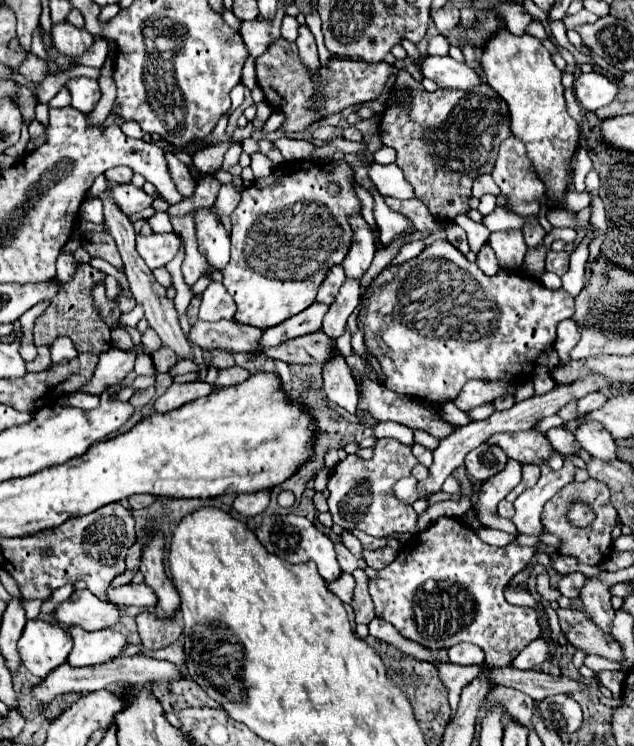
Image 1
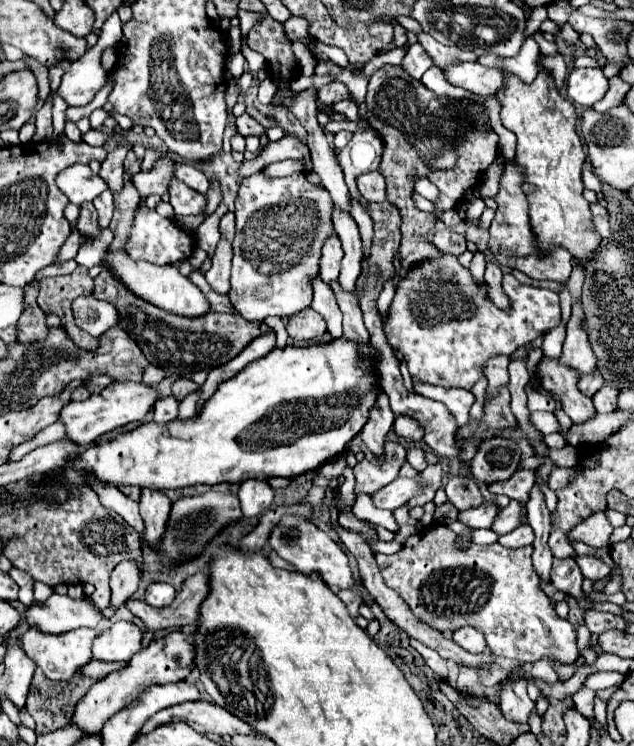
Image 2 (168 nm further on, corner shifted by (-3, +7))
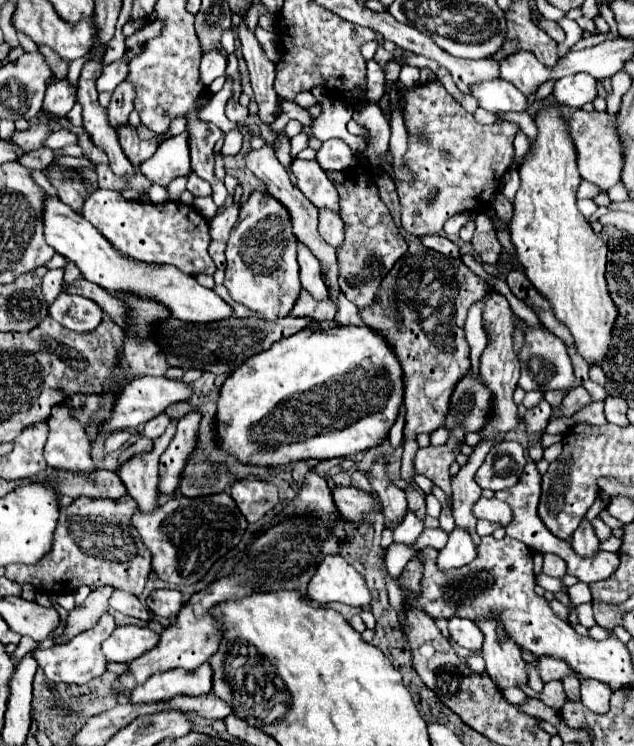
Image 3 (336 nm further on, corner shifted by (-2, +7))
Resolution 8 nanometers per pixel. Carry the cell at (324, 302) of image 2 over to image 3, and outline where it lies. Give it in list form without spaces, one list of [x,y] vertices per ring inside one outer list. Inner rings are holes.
[[[298,243],[298,263],[300,263],[302,287],[308,293],[312,293],[312,297],[316,297],[318,301],[328,299],[328,289],[326,289],[326,285],[322,281],[322,275],[320,275],[320,263],[308,251],[308,247],[304,247],[302,243]]]

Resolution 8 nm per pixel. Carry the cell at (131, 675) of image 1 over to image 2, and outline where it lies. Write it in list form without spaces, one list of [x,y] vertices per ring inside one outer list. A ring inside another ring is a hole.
[[[91,661],[91,665],[85,665],[85,669],[81,669],[81,675],[87,677],[95,677],[95,679],[103,679],[107,677],[111,671],[121,669],[121,663],[105,663],[105,661]]]

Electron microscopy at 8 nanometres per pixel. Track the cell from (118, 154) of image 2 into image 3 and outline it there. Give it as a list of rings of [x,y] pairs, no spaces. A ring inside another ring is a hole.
[[[122,81],[114,89],[110,105],[108,105],[108,121],[116,131],[120,125],[124,125],[124,121],[128,121],[128,115],[134,109],[132,99],[134,99],[134,87],[128,81]]]

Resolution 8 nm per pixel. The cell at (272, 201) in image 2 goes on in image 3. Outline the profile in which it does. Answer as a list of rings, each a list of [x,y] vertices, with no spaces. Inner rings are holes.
[[[252,191],[240,205],[238,221],[230,233],[224,287],[236,303],[242,303],[260,319],[276,321],[286,317],[302,291],[296,253],[298,239],[292,231],[292,217],[288,209],[268,191]]]

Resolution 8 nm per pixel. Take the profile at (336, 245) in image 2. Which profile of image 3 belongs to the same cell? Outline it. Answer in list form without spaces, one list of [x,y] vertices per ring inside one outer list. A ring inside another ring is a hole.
[[[320,209],[318,231],[320,231],[322,239],[326,243],[330,243],[332,247],[340,247],[340,241],[344,241],[344,223],[336,213],[332,213],[328,209]]]

